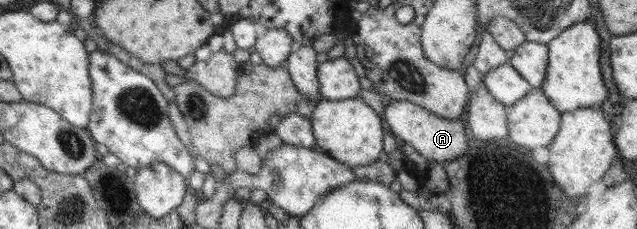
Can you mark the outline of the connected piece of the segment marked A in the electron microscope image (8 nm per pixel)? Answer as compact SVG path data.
M391 100L384 108L383 123L389 125L391 133L402 144L411 145L429 161L433 160L443 164L445 160L453 160L457 156L465 154L465 150L469 146L465 122L461 118L459 115L457 119L445 119L445 117L441 117L409 100Z

